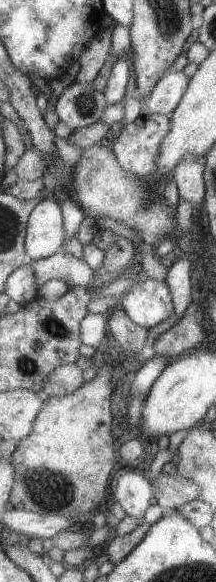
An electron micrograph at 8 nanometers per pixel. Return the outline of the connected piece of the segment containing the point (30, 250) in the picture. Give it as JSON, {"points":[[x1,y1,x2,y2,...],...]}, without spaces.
{"points":[[41,201,31,212,26,235,28,260,53,257,62,250,66,239,63,206,57,201]]}

